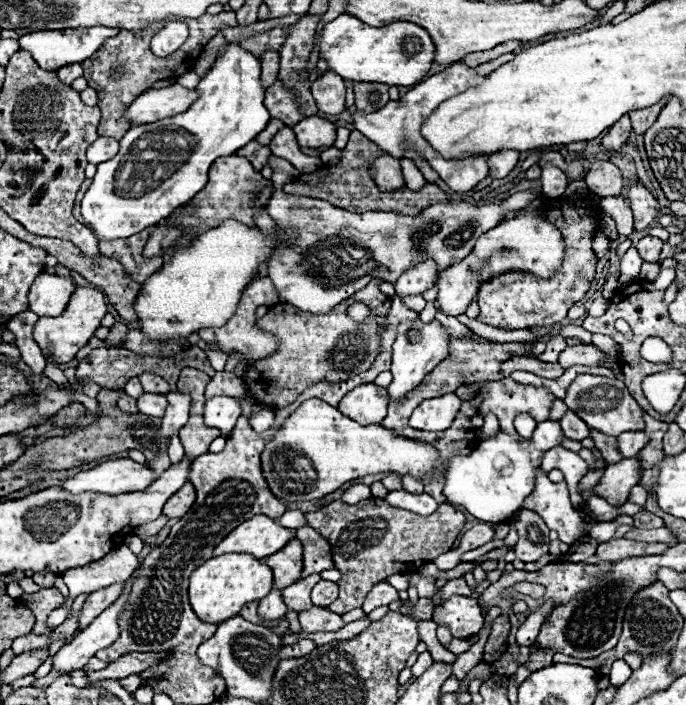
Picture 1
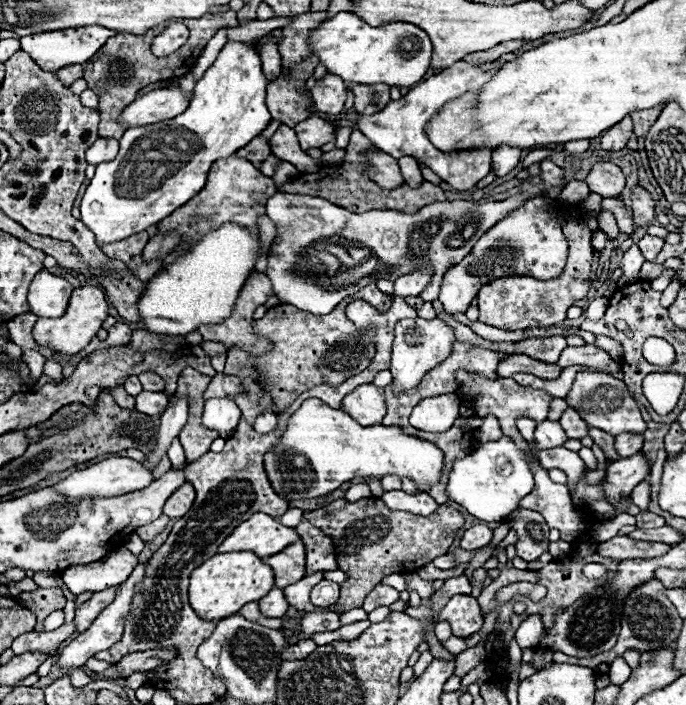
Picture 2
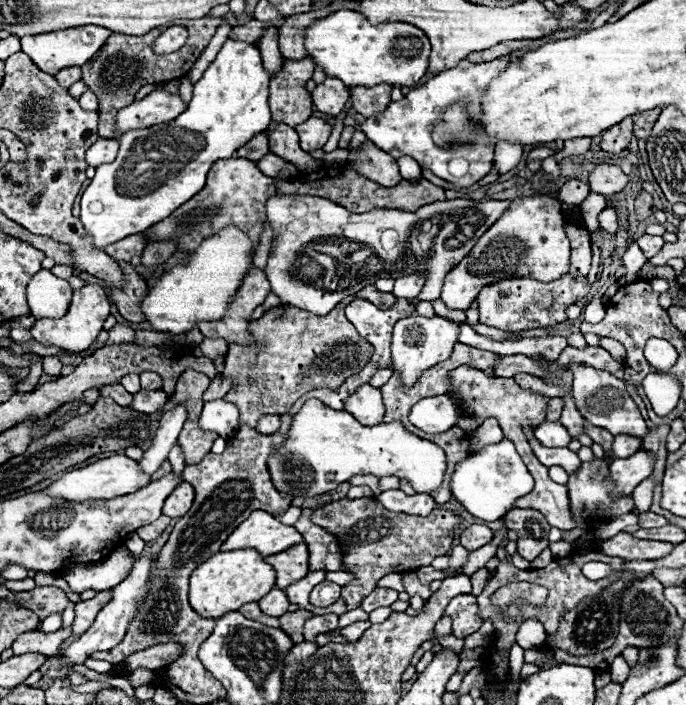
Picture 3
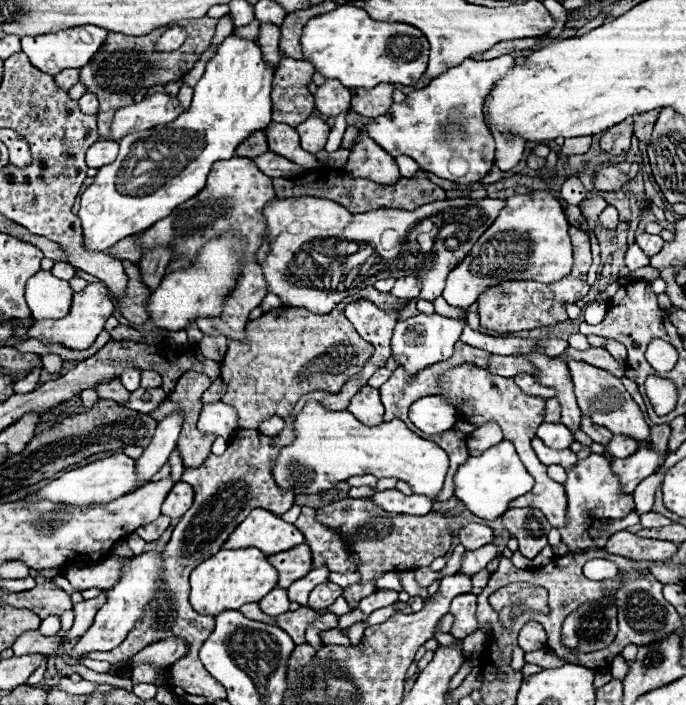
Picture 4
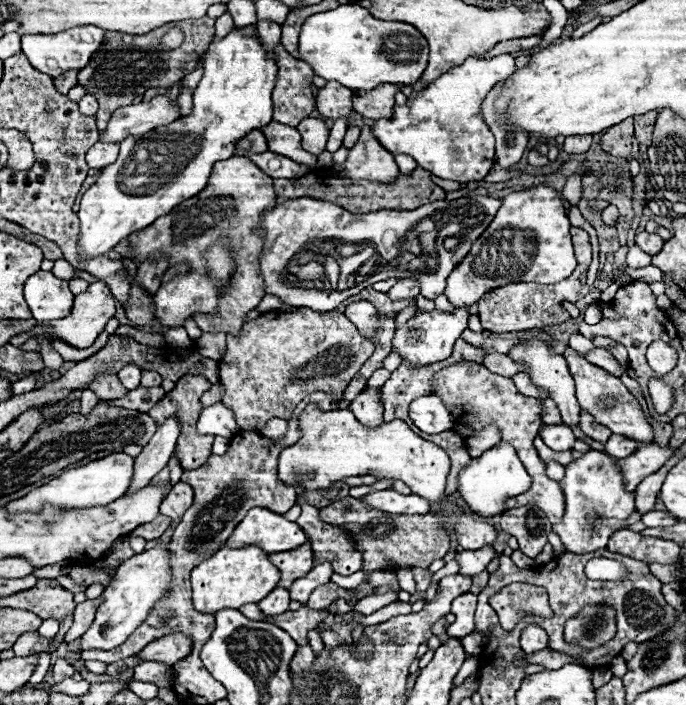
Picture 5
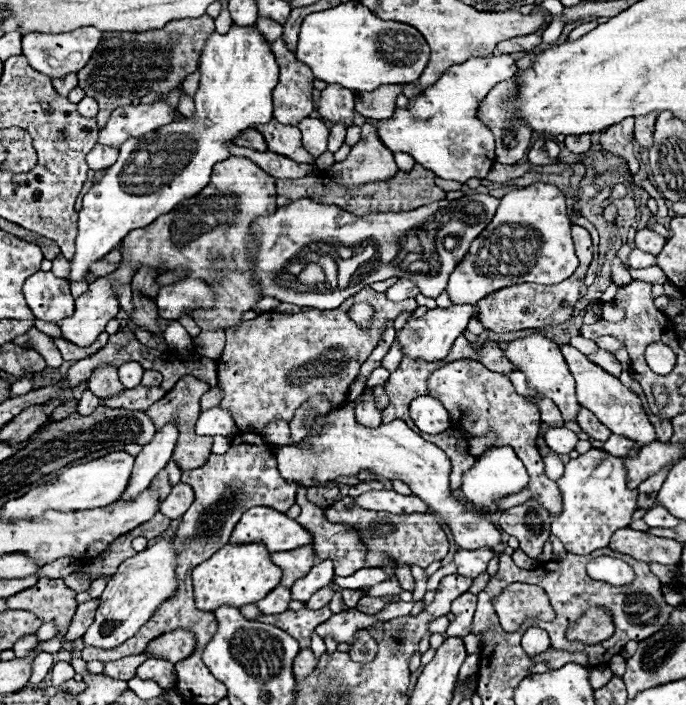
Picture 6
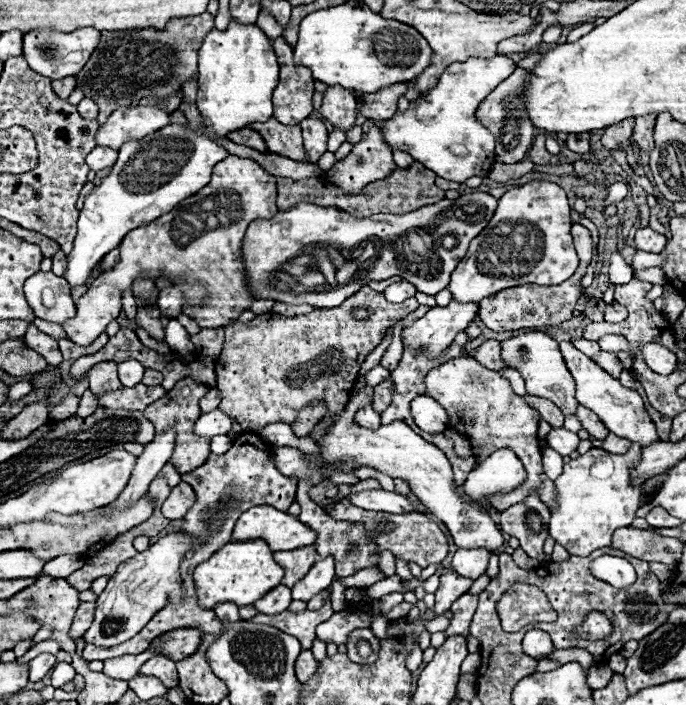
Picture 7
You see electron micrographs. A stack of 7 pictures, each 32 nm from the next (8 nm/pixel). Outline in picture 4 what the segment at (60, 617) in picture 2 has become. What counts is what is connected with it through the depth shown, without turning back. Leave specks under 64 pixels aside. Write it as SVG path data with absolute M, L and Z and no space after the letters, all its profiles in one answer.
M48 616L40 624L40 632L44 636L54 636L54 634L58 634L58 630L60 630L60 618L58 616Z

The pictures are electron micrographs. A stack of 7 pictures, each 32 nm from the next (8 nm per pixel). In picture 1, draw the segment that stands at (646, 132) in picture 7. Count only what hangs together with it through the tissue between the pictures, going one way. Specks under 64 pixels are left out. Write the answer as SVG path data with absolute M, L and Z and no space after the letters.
M662 100L662 102L658 102L658 104L650 106L650 108L630 112L634 134L644 134L644 132L646 132L646 130L656 122L656 118L658 118L658 114L660 114L660 110L662 110L662 106L664 106L664 104L666 104L666 102Z

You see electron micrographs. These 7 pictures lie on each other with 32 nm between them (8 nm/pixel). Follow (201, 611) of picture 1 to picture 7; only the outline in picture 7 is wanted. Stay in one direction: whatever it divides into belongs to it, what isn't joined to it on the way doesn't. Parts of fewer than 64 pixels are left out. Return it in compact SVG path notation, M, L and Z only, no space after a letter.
M246 540L246 542L228 542L210 560L202 562L194 570L194 582L198 590L200 604L214 608L220 602L234 602L238 606L248 606L262 598L266 590L278 586L284 578L282 566L274 562L274 552L268 548L266 540Z

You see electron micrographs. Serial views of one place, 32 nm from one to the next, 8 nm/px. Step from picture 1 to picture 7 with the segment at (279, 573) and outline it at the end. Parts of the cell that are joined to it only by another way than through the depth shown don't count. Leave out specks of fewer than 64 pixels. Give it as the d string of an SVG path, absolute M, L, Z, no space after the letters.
M302 546L302 548L296 548L296 550L274 552L274 558L286 570L282 584L294 586L294 582L304 578L306 570L310 570L310 566L314 566L318 554L316 554L314 546Z

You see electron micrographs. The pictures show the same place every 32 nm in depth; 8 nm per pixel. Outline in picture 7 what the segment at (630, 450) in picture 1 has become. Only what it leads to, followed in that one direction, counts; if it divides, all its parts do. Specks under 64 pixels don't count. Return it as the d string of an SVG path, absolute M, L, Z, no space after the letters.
M608 434L606 436L606 440L602 442L602 448L606 450L606 452L610 452L610 454L624 454L628 448L630 448L630 440L626 440L626 438L618 438L616 434Z

